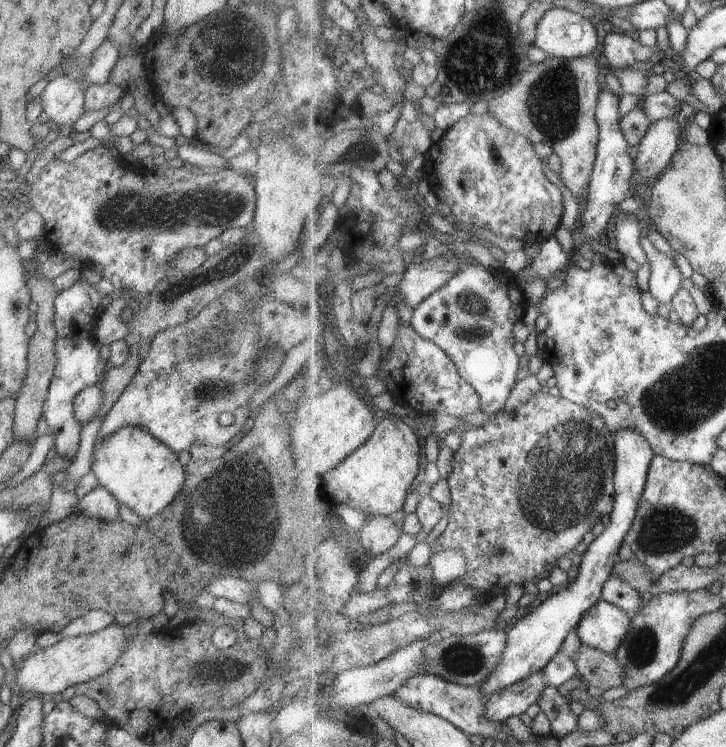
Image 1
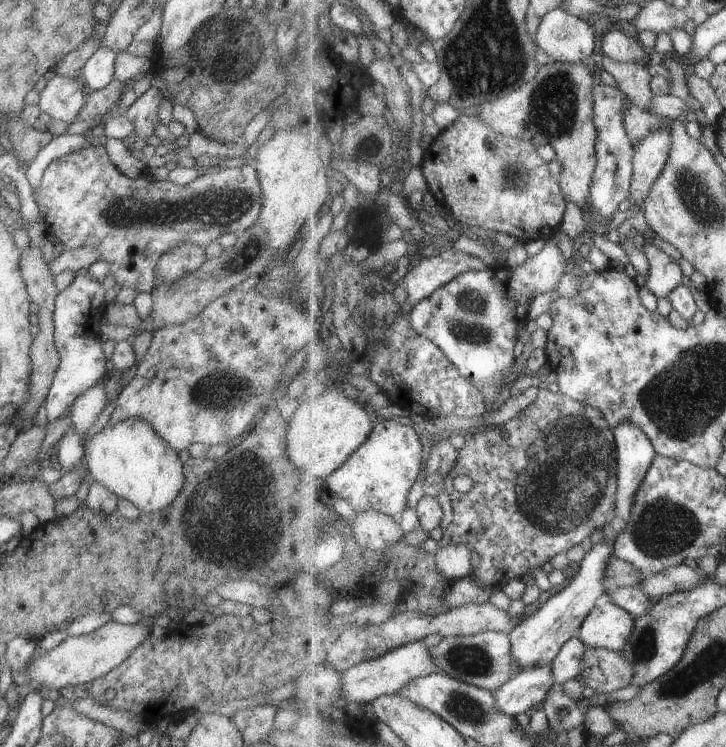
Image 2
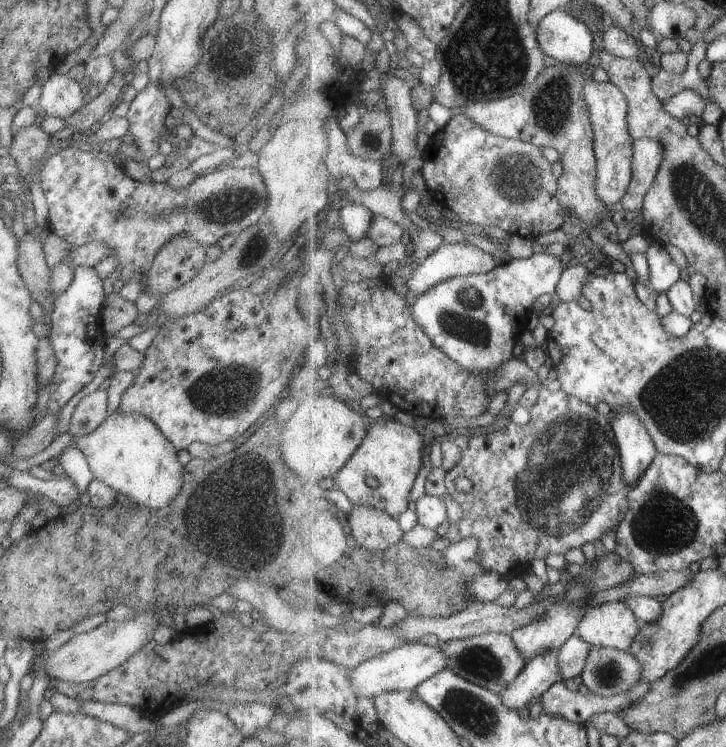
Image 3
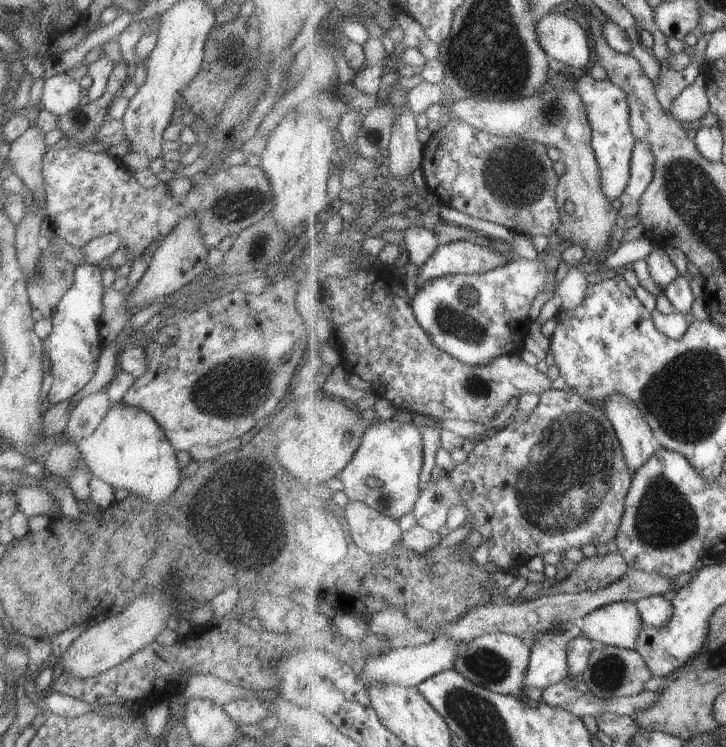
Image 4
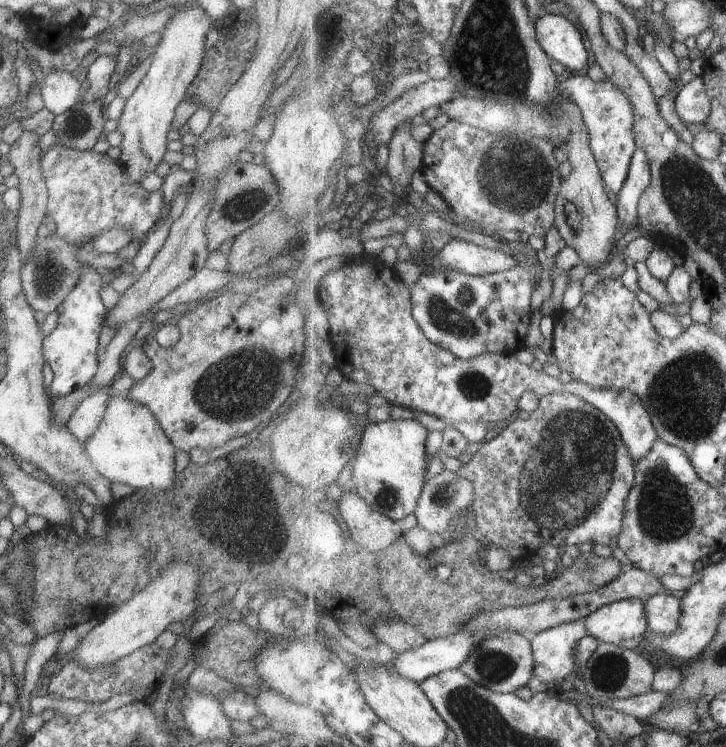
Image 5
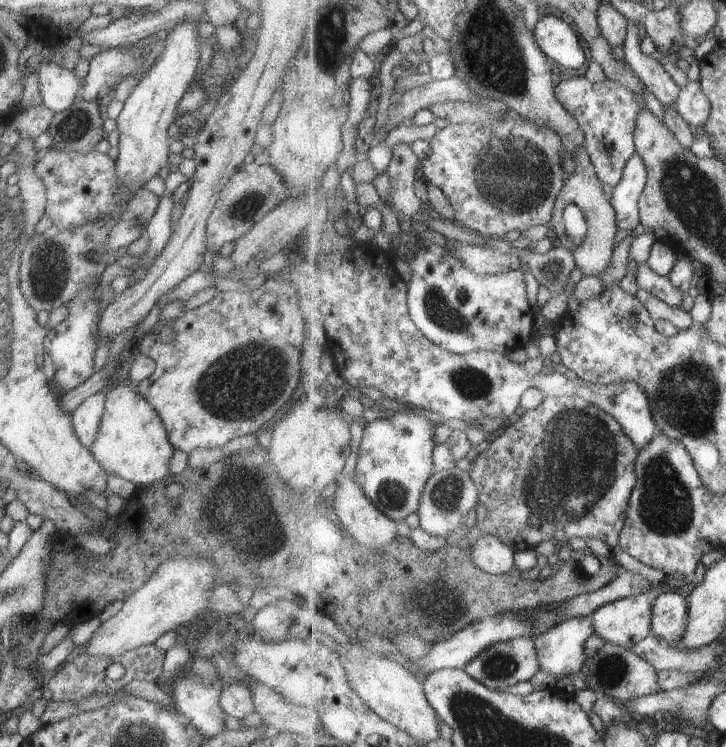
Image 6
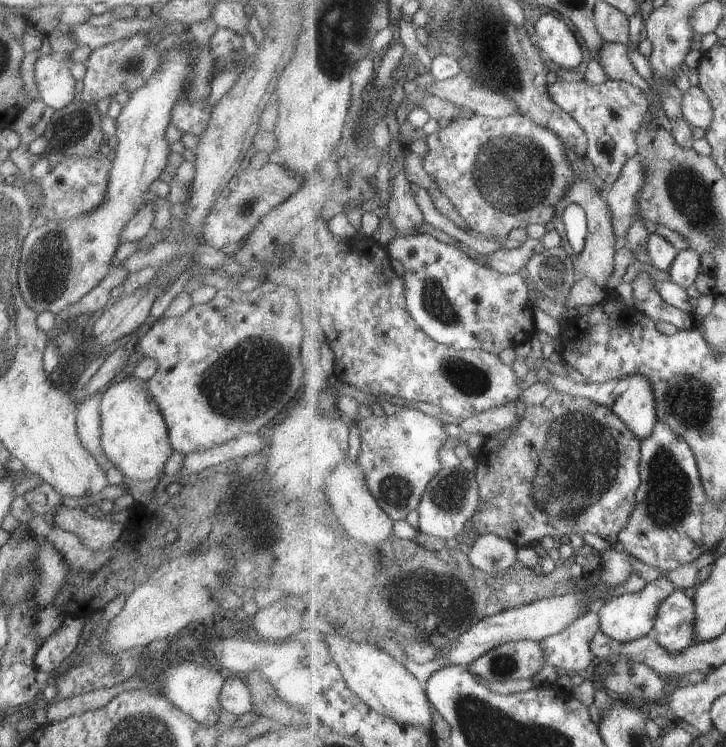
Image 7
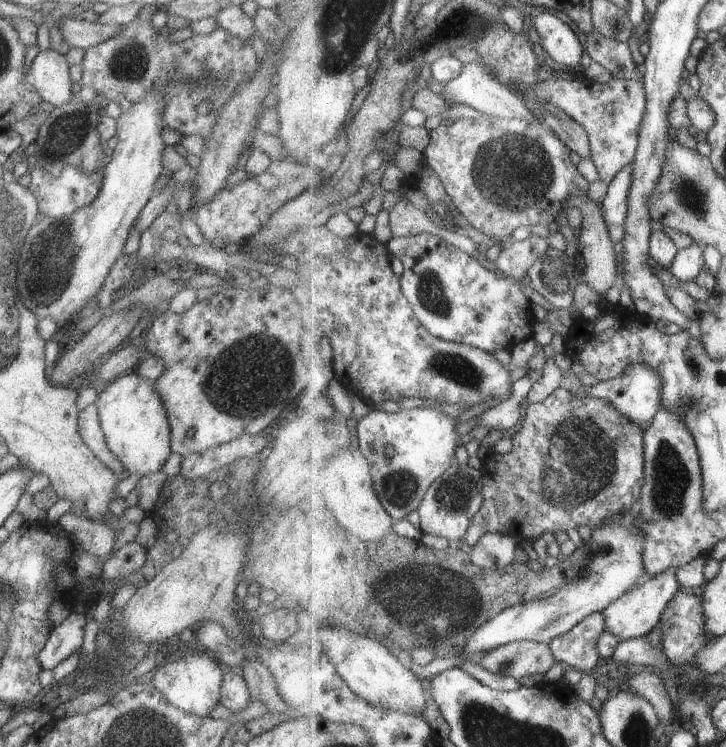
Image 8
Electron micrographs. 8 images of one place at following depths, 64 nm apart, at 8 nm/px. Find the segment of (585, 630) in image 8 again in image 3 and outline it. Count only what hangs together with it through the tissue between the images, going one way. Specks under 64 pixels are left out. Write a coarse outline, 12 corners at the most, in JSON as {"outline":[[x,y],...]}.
{"outline":[[560,652],[529,660],[500,694],[508,708],[535,703],[558,682]]}

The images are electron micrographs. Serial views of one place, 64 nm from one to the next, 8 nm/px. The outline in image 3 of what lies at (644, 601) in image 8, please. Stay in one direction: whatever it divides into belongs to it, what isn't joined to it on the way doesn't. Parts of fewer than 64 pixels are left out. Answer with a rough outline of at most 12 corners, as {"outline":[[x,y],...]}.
{"outline":[[626,602],[590,609],[578,633],[630,651],[641,626]]}

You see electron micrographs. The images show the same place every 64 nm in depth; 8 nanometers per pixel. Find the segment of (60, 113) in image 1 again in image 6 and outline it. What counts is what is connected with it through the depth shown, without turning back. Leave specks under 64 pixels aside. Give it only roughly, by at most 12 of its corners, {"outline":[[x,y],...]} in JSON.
{"outline":[[56,62],[34,65],[43,104],[55,114],[80,98],[74,71]]}

